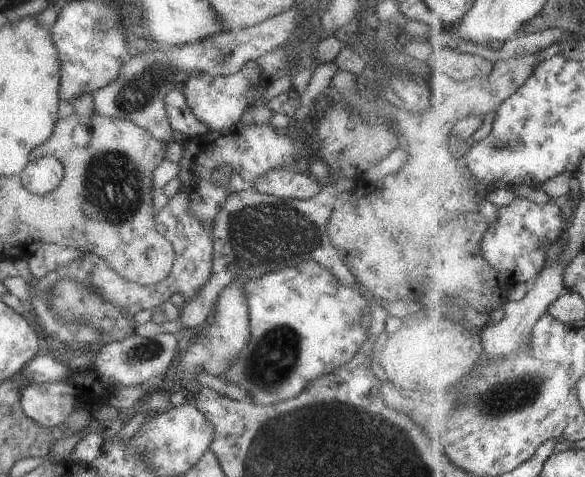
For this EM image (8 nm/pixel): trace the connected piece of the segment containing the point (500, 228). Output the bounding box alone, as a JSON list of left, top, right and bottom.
[481,197,564,282]

